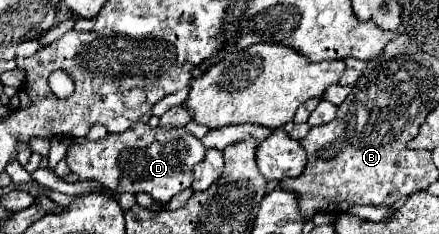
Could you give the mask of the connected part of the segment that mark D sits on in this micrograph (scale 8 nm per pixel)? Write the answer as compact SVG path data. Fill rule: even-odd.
M135 122L135 126L125 130L123 134L107 134L103 140L97 140L97 142L87 140L85 144L71 146L71 150L67 152L67 162L69 162L71 172L75 172L79 180L99 180L103 186L111 188L117 194L145 192L159 202L169 202L171 196L191 186L193 166L205 158L205 150L207 148L203 146L203 142L187 134L185 128L183 130L159 130L159 128L151 128L149 124Z

